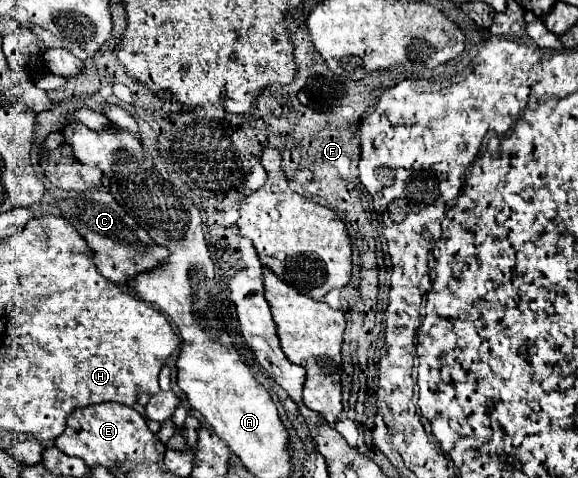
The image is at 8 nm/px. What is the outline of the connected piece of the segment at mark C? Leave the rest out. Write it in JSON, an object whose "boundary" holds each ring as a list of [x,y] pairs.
{"boundary":[[[47,182],[47,190],[43,196],[43,214],[59,214],[67,218],[85,238],[91,242],[91,248],[95,250],[95,266],[99,266],[99,272],[113,282],[115,286],[123,290],[131,290],[131,280],[139,276],[139,272],[151,272],[155,270],[165,258],[169,258],[169,250],[147,234],[145,228],[133,220],[123,206],[115,202],[115,198],[107,192],[65,192]]]}

